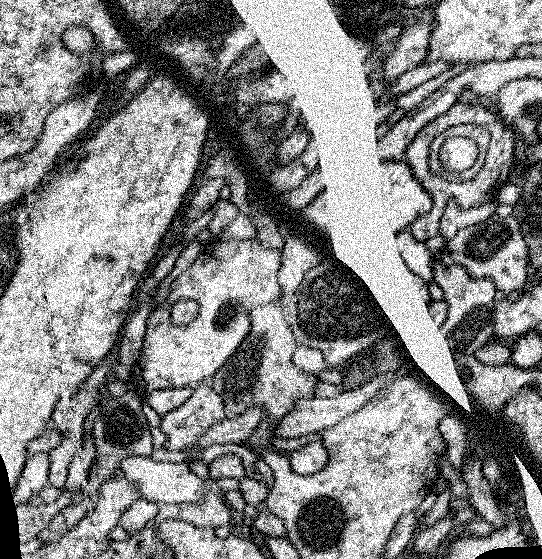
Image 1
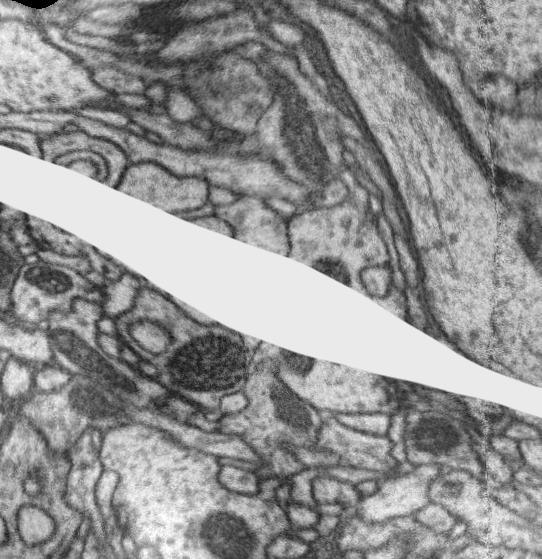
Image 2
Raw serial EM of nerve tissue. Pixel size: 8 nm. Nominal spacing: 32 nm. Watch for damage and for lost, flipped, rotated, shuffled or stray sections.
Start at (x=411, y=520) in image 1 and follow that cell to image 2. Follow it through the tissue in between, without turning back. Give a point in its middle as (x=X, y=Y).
(x=147, y=556)

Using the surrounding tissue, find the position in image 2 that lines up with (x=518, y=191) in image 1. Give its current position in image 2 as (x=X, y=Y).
(x=20, y=247)

